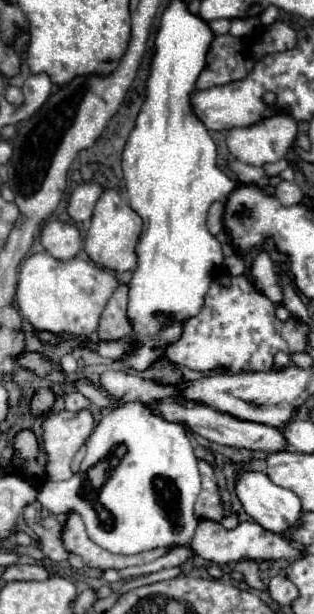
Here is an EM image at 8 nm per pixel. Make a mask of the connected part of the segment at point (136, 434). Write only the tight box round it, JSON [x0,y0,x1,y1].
[37,402,201,554]

